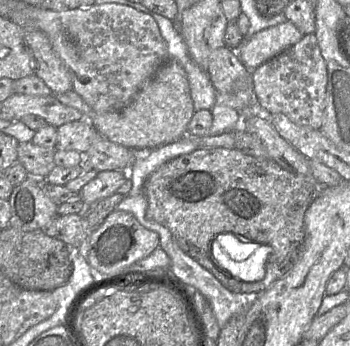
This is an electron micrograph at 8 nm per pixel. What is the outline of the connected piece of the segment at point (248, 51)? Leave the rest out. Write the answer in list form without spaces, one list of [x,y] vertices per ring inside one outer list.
[[[287,21],[261,30],[242,41],[236,55],[253,73],[260,65],[298,43],[303,36],[293,23]]]

